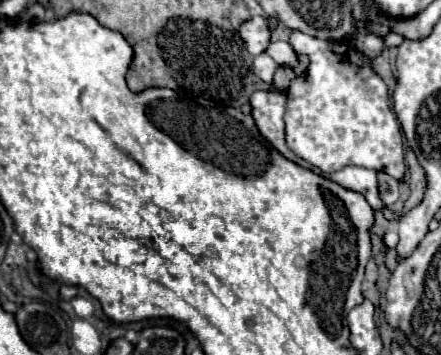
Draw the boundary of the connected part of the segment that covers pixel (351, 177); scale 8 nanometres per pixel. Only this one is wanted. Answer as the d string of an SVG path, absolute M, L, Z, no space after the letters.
M347 165L335 173L329 173L325 175L327 179L347 187L347 189L353 189L353 191L359 191L365 195L367 203L371 205L373 211L381 211L383 203L379 199L379 189L377 189L377 173L371 171L371 169L365 169L365 167L359 167L359 165Z

